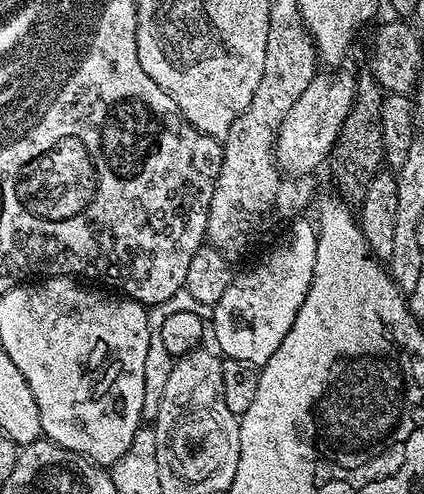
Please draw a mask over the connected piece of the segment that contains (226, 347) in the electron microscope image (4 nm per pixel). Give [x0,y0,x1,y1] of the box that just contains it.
[209,217,317,365]

